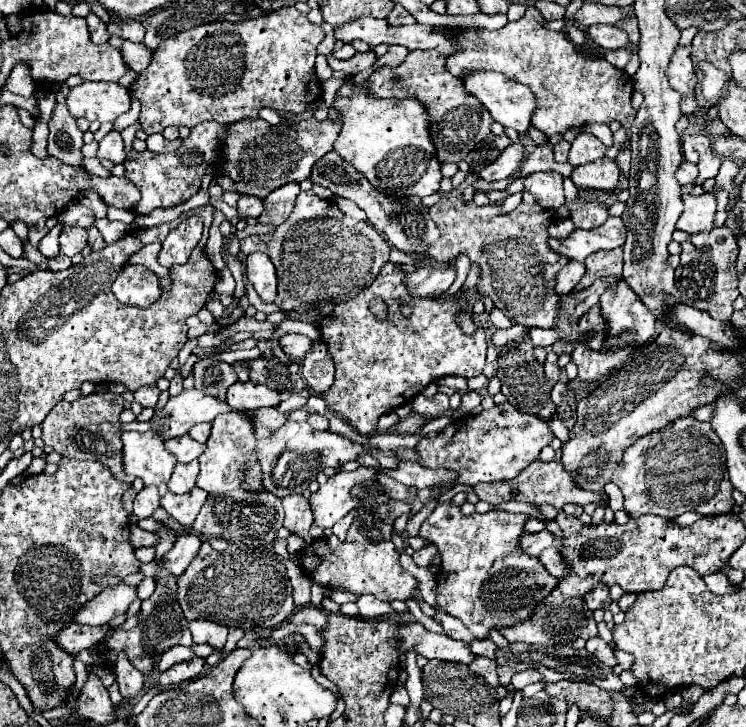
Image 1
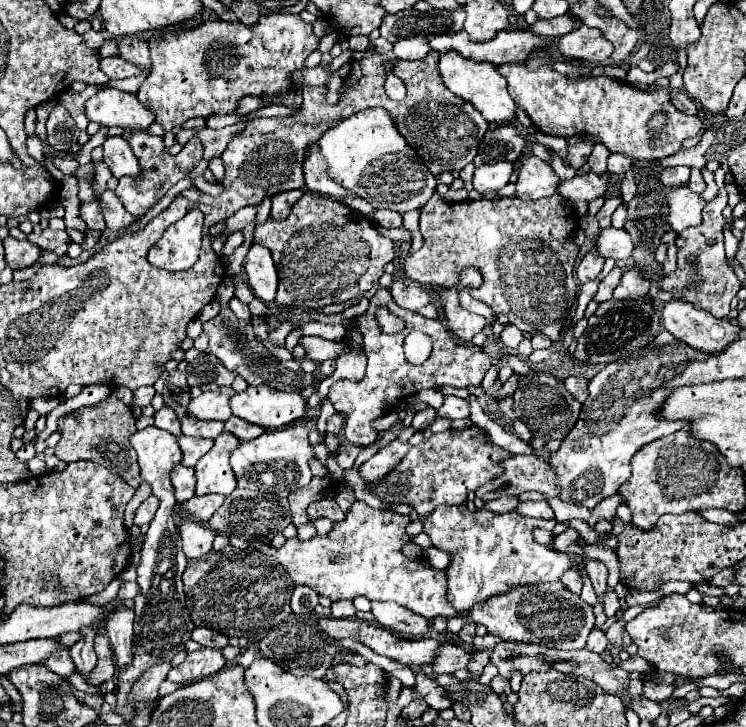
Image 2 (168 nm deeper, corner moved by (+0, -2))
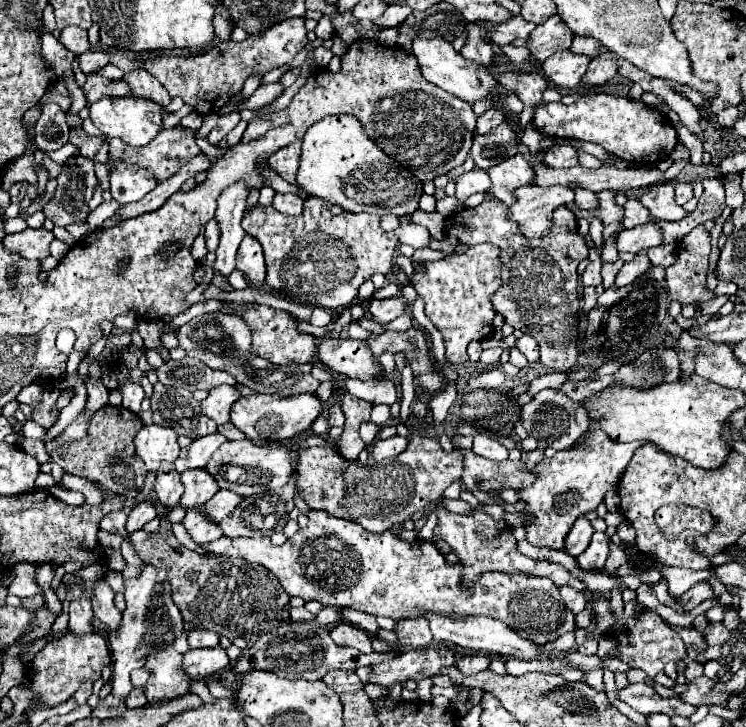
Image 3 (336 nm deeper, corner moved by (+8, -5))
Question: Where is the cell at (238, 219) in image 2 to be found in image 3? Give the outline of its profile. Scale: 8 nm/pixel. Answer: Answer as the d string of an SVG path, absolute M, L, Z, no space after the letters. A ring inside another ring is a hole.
M209 220L209 224L205 224L205 244L207 244L207 250L209 252L215 252L217 250L217 222L215 220Z

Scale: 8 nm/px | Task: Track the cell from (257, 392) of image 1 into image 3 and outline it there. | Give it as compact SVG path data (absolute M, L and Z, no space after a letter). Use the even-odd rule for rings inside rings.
M257 394L243 396L239 404L231 410L231 422L253 442L253 444L271 444L289 440L307 428L319 418L323 404L317 394L297 394L297 396L277 396L277 394Z

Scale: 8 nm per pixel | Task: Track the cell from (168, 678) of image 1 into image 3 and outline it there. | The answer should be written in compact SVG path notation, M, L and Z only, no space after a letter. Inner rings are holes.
M221 646L203 648L203 650L189 650L183 656L183 668L189 672L191 678L199 676L213 676L229 666L229 656Z

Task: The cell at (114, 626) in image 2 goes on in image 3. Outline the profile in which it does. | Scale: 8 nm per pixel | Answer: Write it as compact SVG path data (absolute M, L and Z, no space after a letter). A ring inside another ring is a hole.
M99 578L95 588L93 588L93 596L91 596L91 602L93 602L93 616L99 618L103 624L107 624L107 628L117 628L119 622L121 622L121 612L115 608L115 602L113 602L115 594L111 590L111 586Z

